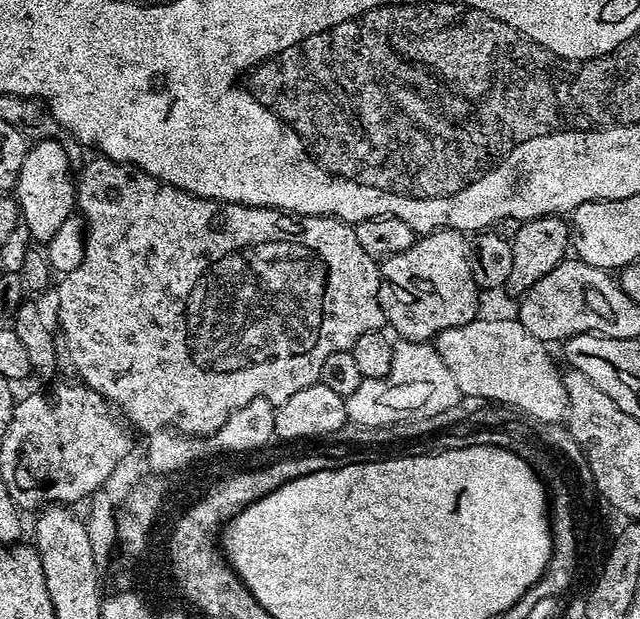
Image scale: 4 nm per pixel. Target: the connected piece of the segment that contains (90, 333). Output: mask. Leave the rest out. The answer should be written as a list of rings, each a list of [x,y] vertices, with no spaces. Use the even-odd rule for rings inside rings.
[[[100,155],[94,158],[94,161],[86,160],[80,170],[82,173],[78,172],[75,177],[75,205],[85,222],[85,254],[79,267],[67,274],[69,321],[62,323],[60,336],[64,352],[65,349],[69,352],[69,361],[81,376],[78,378],[99,391],[134,430],[142,429],[142,434],[148,435],[176,427],[182,434],[202,439],[216,435],[229,416],[239,407],[247,407],[251,399],[265,397],[276,407],[291,399],[295,391],[318,384],[323,363],[332,353],[352,350],[359,335],[378,332],[386,324],[385,312],[379,303],[381,270],[378,262],[363,251],[359,239],[355,239],[350,222],[337,217],[303,217],[280,209],[212,201],[210,197],[196,197],[163,183],[136,165],[124,165]]]

